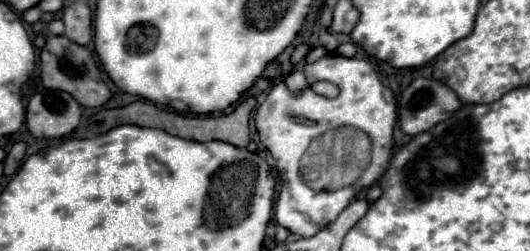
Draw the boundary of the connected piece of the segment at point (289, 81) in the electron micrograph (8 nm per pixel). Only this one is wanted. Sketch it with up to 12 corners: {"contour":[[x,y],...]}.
{"contour":[[294,71],[284,79],[288,89],[302,91],[308,87],[302,71]]}

